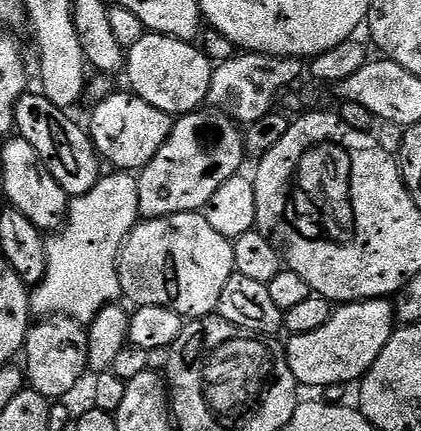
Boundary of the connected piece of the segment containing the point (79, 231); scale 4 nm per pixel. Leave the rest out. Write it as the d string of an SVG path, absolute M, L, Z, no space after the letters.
M113 170L102 175L91 190L82 196L74 196L69 202L69 215L64 227L48 237L45 249L49 265L47 274L32 289L29 306L32 315L37 318L50 316L69 316L84 326L92 324L93 319L101 313L102 308L118 303L121 296L121 283L117 273L117 259L121 257L121 248L131 230L139 223L139 186L137 176L129 170Z

